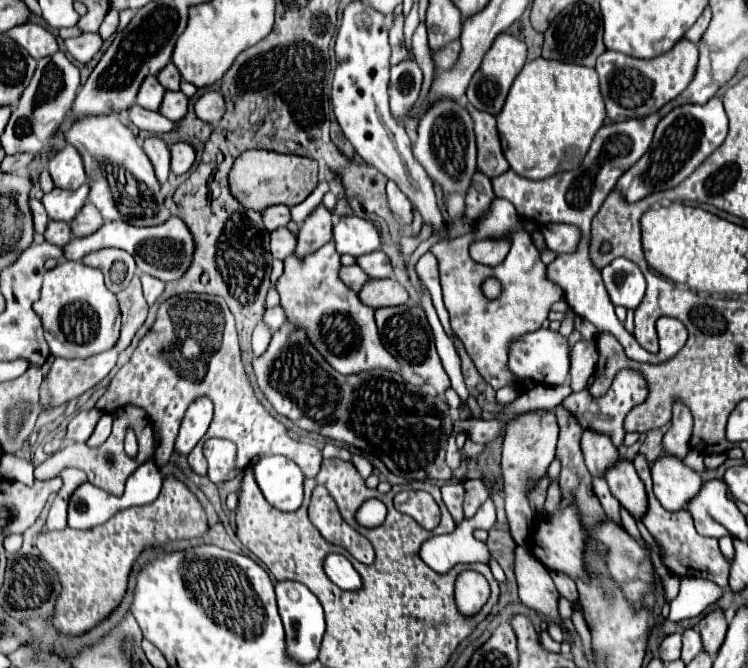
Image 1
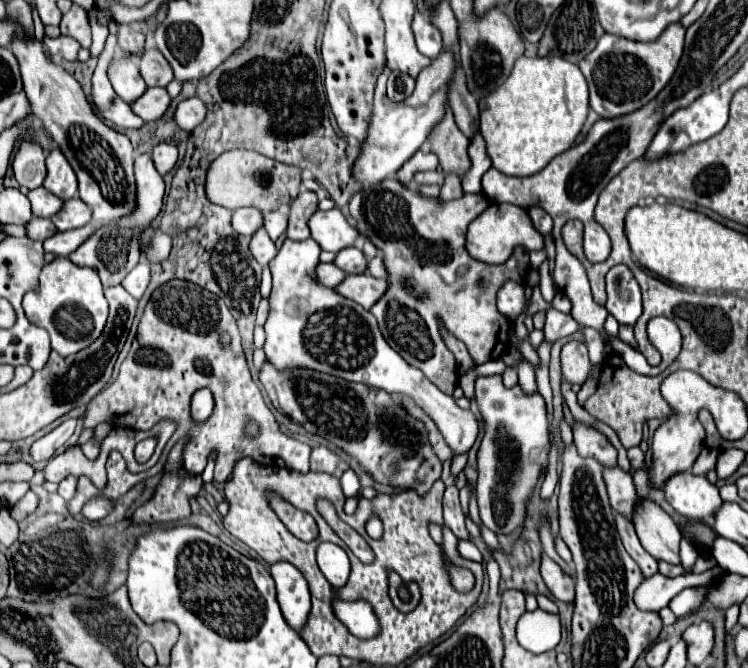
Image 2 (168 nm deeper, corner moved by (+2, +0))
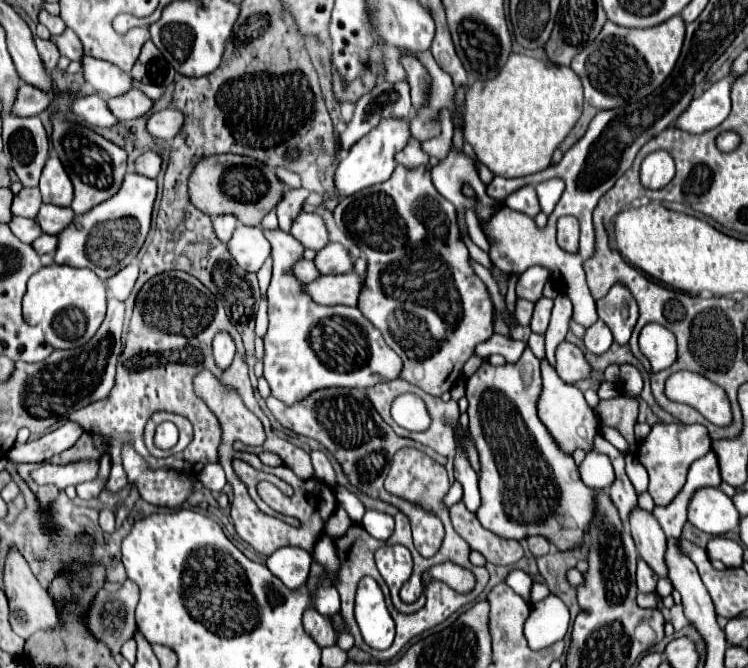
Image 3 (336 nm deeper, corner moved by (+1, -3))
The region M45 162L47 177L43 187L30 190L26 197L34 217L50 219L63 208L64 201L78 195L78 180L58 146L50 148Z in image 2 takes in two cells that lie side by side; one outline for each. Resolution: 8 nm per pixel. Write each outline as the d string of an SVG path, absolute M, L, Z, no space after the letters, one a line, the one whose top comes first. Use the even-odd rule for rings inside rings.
M53 145L46 155L47 177L43 187L63 201L78 195L78 180L74 170L58 146Z
M45 187L30 190L26 196L31 202L31 209L34 217L50 219L63 208L62 198L55 197L52 192Z

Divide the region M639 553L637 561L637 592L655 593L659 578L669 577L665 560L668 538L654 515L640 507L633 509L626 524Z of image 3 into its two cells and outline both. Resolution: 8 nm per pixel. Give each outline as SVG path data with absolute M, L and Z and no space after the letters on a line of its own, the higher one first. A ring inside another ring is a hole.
M640 507L633 509L626 524L637 547L639 558L642 558L658 578L669 577L665 560L668 538L657 523L654 515Z
M639 558L637 561L637 571L636 571L636 585L637 592L640 593L655 593L656 592L656 582L659 580L658 576L654 574L652 569L648 568L648 564Z

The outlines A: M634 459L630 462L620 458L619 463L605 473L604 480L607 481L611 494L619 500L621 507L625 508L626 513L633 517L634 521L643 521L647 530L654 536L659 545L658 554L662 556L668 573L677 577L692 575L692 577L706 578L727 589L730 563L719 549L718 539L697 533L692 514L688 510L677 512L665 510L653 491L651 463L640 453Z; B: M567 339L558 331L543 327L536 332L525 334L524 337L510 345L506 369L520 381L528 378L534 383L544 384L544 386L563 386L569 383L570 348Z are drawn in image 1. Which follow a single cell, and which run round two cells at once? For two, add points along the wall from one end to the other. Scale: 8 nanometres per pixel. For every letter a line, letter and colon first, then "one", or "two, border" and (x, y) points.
A: two, border (632, 462), (647, 494), (647, 513), (643, 521)
B: one

